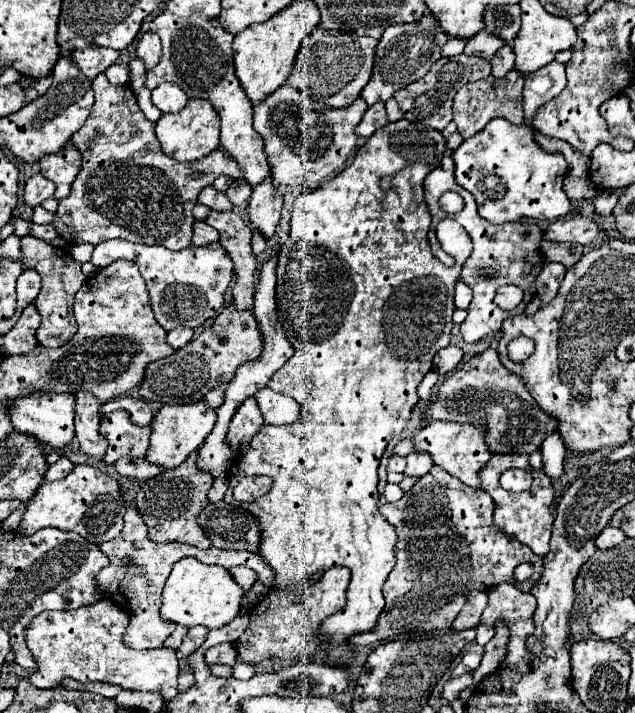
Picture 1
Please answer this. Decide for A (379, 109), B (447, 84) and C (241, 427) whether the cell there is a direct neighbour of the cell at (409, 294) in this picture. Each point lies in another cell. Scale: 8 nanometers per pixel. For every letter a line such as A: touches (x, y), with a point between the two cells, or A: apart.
A: touches (379, 128)
B: touches (422, 123)
C: touches (249, 441)

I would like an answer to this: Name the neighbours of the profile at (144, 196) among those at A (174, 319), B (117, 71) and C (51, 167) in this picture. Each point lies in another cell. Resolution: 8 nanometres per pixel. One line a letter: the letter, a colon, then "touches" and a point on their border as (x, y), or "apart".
A: touches (142, 243)
B: touches (111, 82)
C: touches (79, 169)

